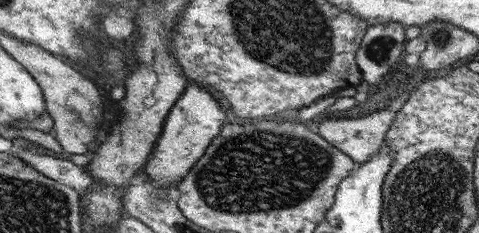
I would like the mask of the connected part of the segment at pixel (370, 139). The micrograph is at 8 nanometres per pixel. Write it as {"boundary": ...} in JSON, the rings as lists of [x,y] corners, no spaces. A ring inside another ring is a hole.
{"boundary":[[[399,87],[399,96],[391,101],[389,108],[369,114],[368,116],[362,116],[359,118],[341,118],[338,120],[327,118],[323,122],[319,123],[319,135],[321,135],[327,143],[337,148],[342,154],[351,158],[357,165],[371,160],[371,157],[375,157],[380,149],[385,146],[384,138],[391,127],[391,123],[395,114],[405,105],[408,100],[409,92],[406,92],[405,88]]]}

